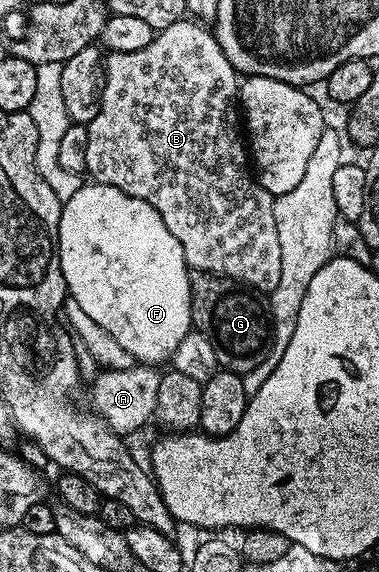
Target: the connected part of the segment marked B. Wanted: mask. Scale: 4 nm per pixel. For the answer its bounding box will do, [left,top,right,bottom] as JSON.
[85,17,283,293]

